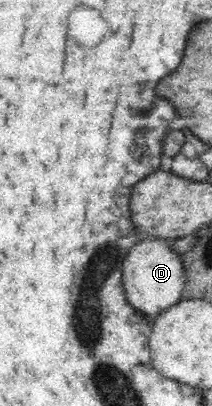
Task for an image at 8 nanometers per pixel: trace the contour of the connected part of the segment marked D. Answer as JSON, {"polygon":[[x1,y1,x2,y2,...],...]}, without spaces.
{"polygon":[[145,239,131,247,127,259,123,261,123,287,131,307,137,312,147,315,152,321,165,312,173,304,183,300,183,288,186,275,182,256,174,251,174,241,159,239]]}

